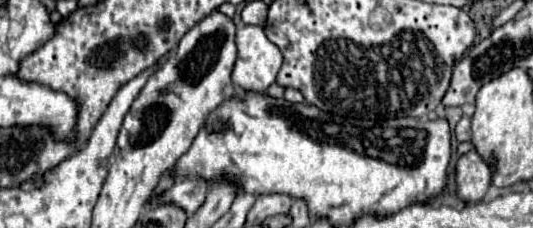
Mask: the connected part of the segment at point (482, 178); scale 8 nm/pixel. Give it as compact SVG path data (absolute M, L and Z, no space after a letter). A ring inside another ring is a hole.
M476 149L468 151L458 159L456 183L458 183L458 195L464 201L478 201L488 191L492 183L492 169L478 155Z

